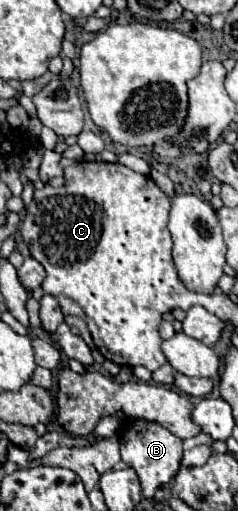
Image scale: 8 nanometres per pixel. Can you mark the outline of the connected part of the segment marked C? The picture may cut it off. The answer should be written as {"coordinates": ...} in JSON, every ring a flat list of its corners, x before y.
{"coordinates":[[91,161,65,167,63,175,63,187,55,189,45,185,43,189,35,189,33,201,21,223,21,237,25,245,47,273,41,287,59,301,65,315,77,315,87,323,93,343,105,359,123,367,145,365,155,371,167,363,161,353,161,337,157,331,161,315,175,307,189,309,193,305,201,305,215,315,215,293,197,295,181,285,171,259,173,243,167,229,169,199,149,175,135,173,121,163]]}

